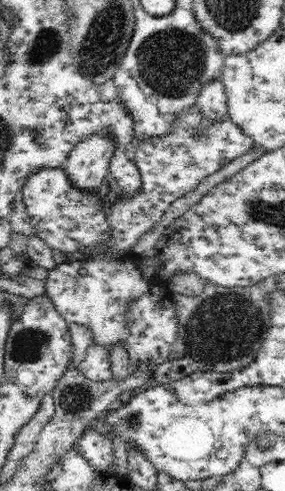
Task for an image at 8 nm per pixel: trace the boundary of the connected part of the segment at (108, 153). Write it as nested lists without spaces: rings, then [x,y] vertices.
[[[102,128],[78,142],[64,162],[71,179],[80,188],[98,188],[118,152],[118,137],[111,128]]]

